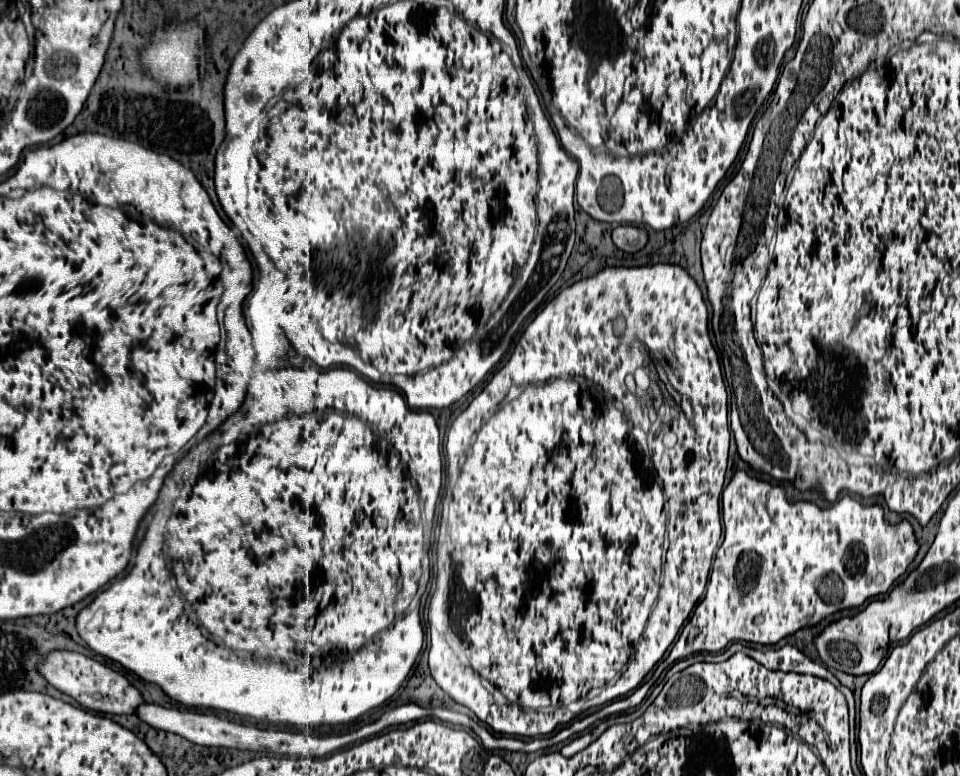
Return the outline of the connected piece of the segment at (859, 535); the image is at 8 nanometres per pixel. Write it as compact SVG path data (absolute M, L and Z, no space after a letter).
M738 471L728 487L723 488L720 498L723 532L705 593L682 626L670 655L655 666L650 680L628 699L612 702L584 719L576 719L550 737L532 741L492 735L468 715L452 713L450 709L432 709L432 715L444 723L472 729L482 739L486 749L526 753L546 749L566 741L574 733L582 733L598 719L638 705L665 669L692 653L718 653L732 641L772 645L800 627L816 625L830 613L846 607L858 607L866 599L886 593L918 553L918 543L908 521L888 525L884 521L882 507L864 507L848 495L840 497L826 509L806 501L790 503L780 485L772 487L766 481L758 481L748 477L744 471Z

